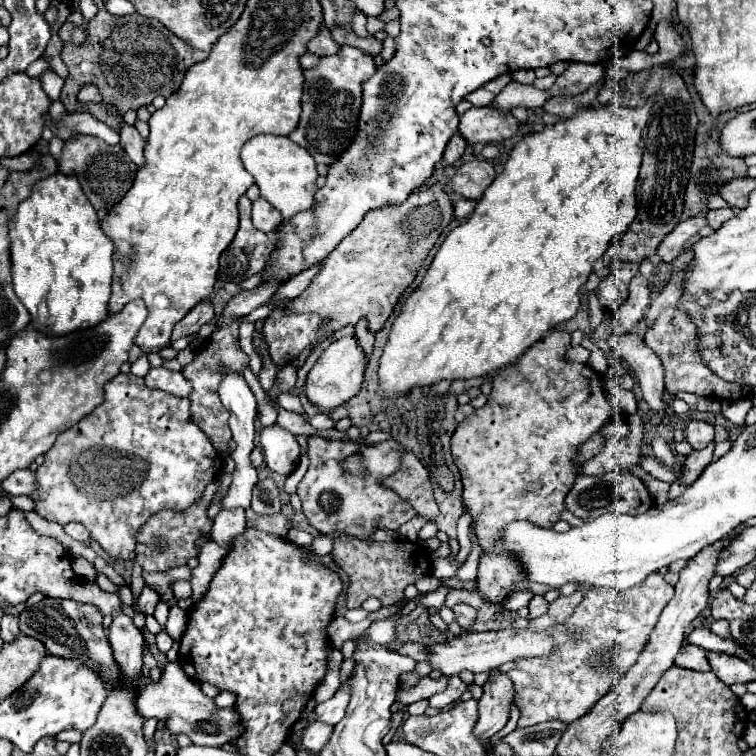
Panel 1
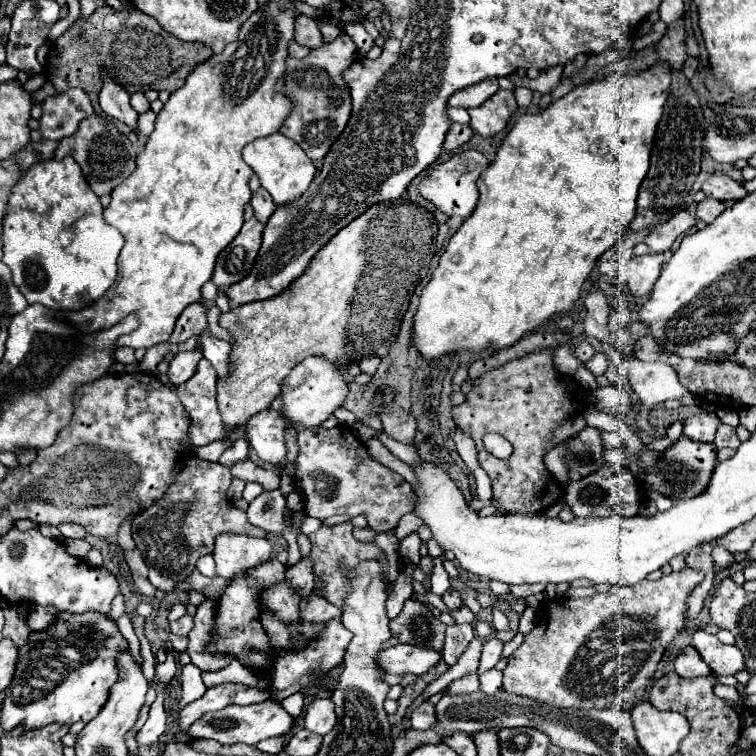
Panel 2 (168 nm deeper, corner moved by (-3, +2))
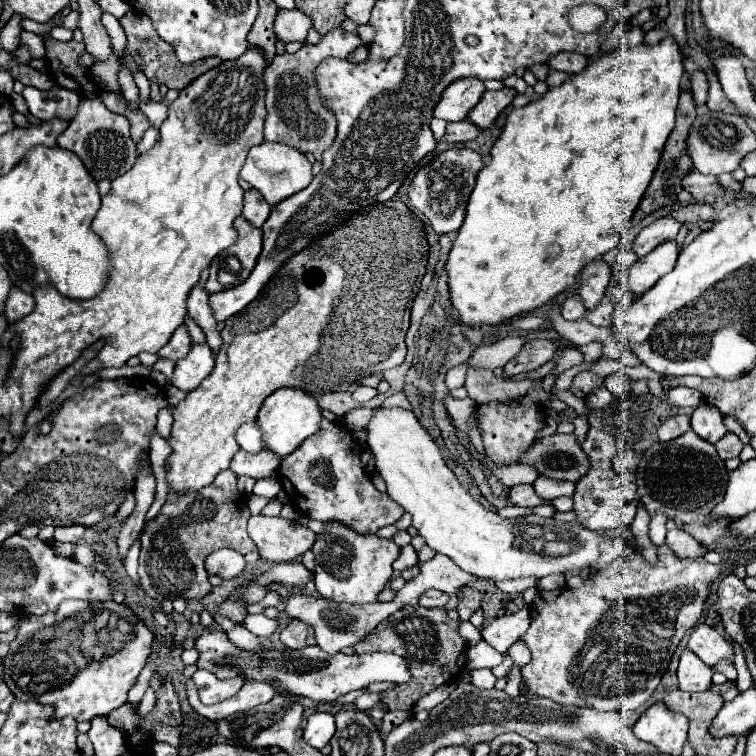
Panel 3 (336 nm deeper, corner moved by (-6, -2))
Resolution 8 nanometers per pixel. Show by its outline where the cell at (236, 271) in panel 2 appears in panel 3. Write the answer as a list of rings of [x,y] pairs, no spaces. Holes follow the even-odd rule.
[[[238,216],[234,220],[234,226],[238,230],[238,242],[232,244],[230,248],[226,248],[224,252],[220,252],[212,264],[210,264],[210,278],[208,278],[208,292],[220,292],[220,290],[226,290],[230,286],[238,286],[242,284],[254,264],[256,264],[256,258],[260,256],[262,252],[262,230],[252,226],[244,216]],[[220,272],[232,272],[234,274],[234,282],[232,284],[222,284],[218,274]]]

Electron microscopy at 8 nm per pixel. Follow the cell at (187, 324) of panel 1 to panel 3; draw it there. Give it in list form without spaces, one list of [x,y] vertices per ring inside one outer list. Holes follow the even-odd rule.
[[[182,324],[182,326],[174,332],[172,340],[158,352],[158,356],[170,358],[170,360],[180,360],[180,358],[184,358],[184,356],[188,354],[190,346],[192,346],[192,338],[190,338],[190,334],[188,334],[186,324]]]

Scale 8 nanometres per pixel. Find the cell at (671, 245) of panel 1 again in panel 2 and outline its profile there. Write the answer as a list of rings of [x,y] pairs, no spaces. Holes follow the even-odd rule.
[[[681,210],[677,212],[677,216],[673,216],[673,220],[667,220],[665,224],[659,224],[647,238],[645,238],[645,244],[649,246],[651,252],[667,252],[675,238],[689,232],[689,228],[695,224],[695,218]]]

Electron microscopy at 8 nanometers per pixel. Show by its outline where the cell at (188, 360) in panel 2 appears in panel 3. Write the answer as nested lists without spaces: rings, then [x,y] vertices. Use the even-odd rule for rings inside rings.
[[[192,344],[188,356],[176,360],[172,386],[184,392],[192,392],[212,372],[212,368],[214,368],[214,358],[208,344]]]

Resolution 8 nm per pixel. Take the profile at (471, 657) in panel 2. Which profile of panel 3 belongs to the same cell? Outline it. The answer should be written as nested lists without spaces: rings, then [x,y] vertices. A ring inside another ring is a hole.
[[[404,710],[404,712],[386,712],[386,716],[384,716],[384,720],[382,720],[380,732],[382,732],[382,734],[388,734],[394,726],[402,724],[402,722],[408,720],[410,716],[412,716],[412,710]]]

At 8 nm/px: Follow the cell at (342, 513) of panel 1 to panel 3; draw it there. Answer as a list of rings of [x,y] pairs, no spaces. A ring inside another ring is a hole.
[[[326,418],[320,424],[320,432],[310,436],[280,462],[280,484],[288,494],[288,500],[302,510],[310,520],[336,520],[356,532],[376,534],[382,526],[398,522],[406,510],[396,504],[386,492],[378,492],[372,480],[362,470],[360,444],[352,438],[350,430],[340,422],[328,422]]]

